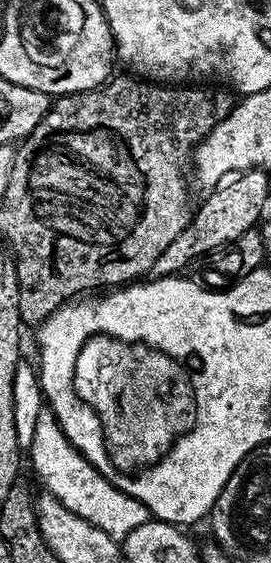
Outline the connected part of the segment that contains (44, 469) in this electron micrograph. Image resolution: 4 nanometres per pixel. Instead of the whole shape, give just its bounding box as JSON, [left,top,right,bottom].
[29,411,149,541]

